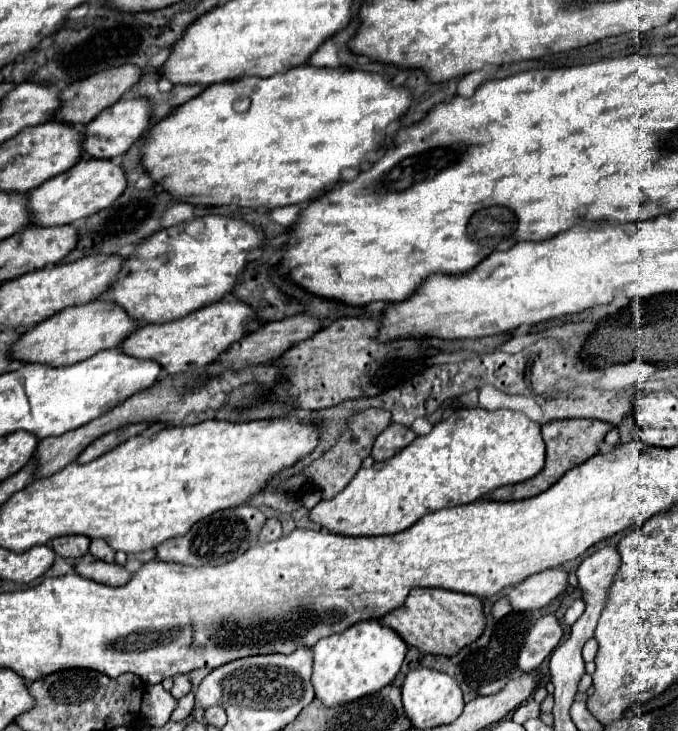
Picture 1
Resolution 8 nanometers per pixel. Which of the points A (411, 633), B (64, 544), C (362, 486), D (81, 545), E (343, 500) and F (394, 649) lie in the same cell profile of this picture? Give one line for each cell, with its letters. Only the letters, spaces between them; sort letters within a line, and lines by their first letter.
A
B D
C E
F

